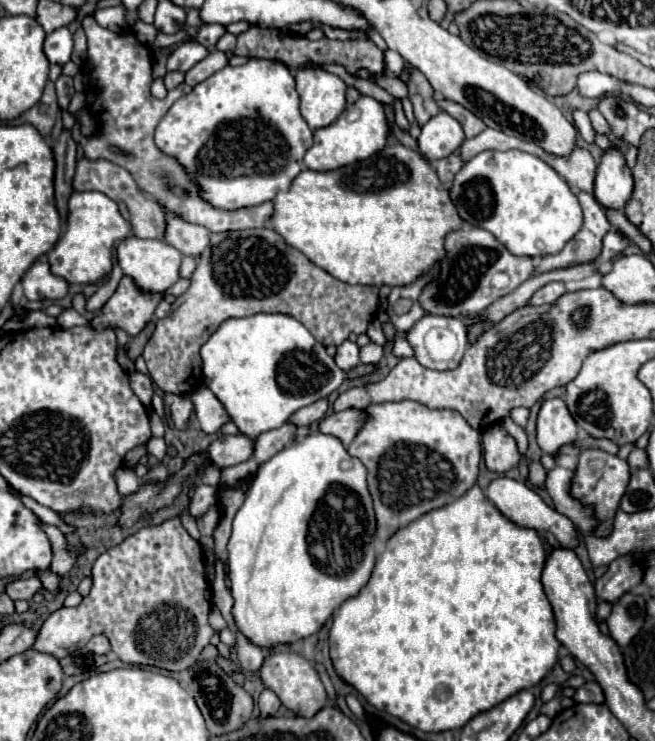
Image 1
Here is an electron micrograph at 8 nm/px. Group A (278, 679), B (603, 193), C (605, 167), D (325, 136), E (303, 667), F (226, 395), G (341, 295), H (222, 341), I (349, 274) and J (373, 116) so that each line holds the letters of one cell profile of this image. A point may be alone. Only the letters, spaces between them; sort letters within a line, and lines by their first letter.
A E
B C
D J
F H
G
I

